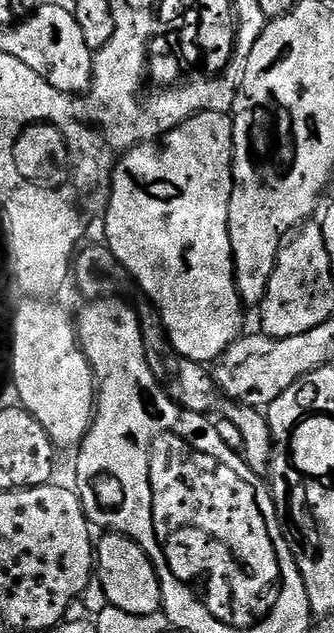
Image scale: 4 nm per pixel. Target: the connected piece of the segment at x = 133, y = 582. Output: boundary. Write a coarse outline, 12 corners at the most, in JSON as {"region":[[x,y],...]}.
{"region":[[104,533],[94,571],[108,606],[161,610],[156,566],[134,540]]}

